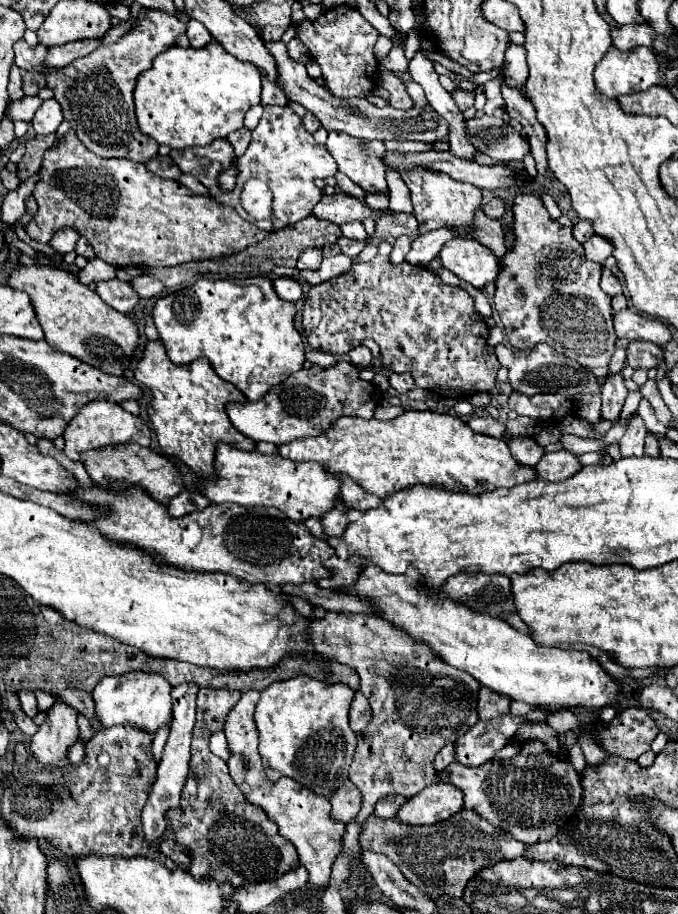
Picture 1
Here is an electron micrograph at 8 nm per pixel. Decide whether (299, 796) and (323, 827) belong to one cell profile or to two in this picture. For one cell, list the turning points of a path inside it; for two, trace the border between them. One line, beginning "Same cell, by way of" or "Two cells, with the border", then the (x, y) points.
Same cell, by way of (306, 807), (314, 820)

